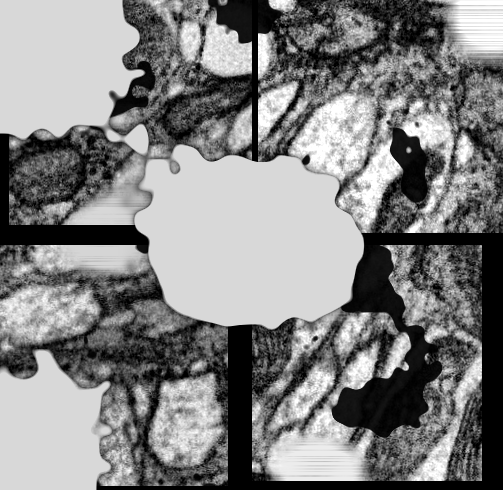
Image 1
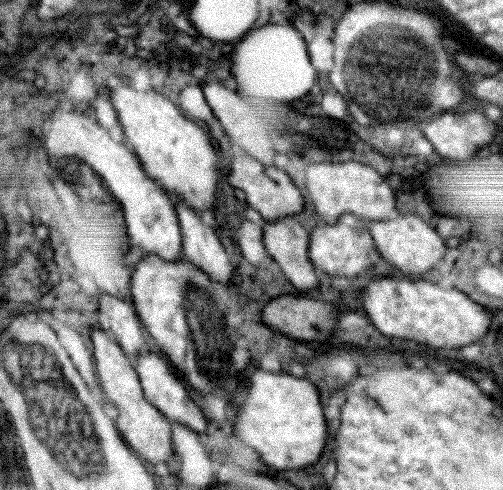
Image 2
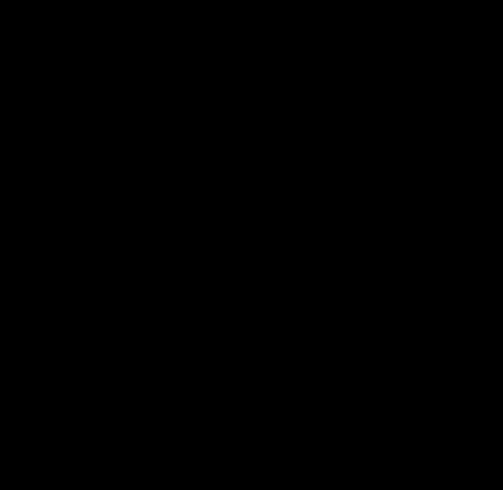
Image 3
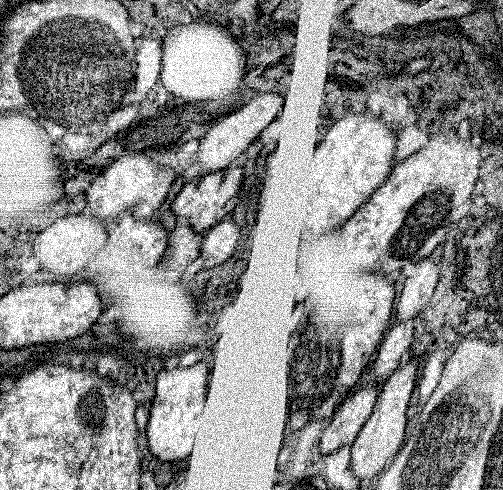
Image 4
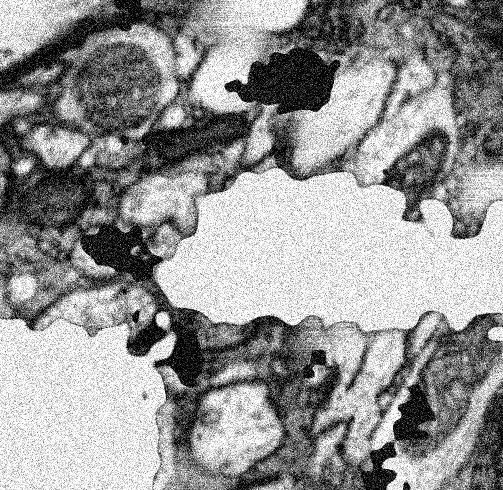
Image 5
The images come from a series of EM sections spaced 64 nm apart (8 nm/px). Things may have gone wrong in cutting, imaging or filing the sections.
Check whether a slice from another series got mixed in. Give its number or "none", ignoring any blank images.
none

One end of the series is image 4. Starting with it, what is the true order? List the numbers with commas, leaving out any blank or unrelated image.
4, 1, 2, 5

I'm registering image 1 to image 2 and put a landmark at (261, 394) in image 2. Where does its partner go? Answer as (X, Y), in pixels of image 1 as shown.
(217, 390)

